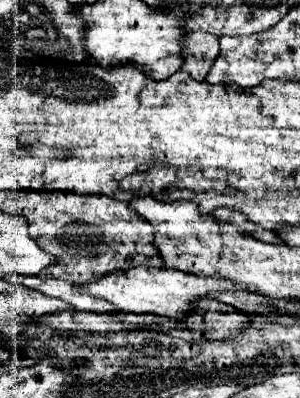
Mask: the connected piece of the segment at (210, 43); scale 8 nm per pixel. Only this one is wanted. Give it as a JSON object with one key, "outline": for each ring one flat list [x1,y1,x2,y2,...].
{"outline":[[189,33,185,37,185,61,183,69,189,71,197,81,205,81,213,59,219,53,219,39,207,33]]}

